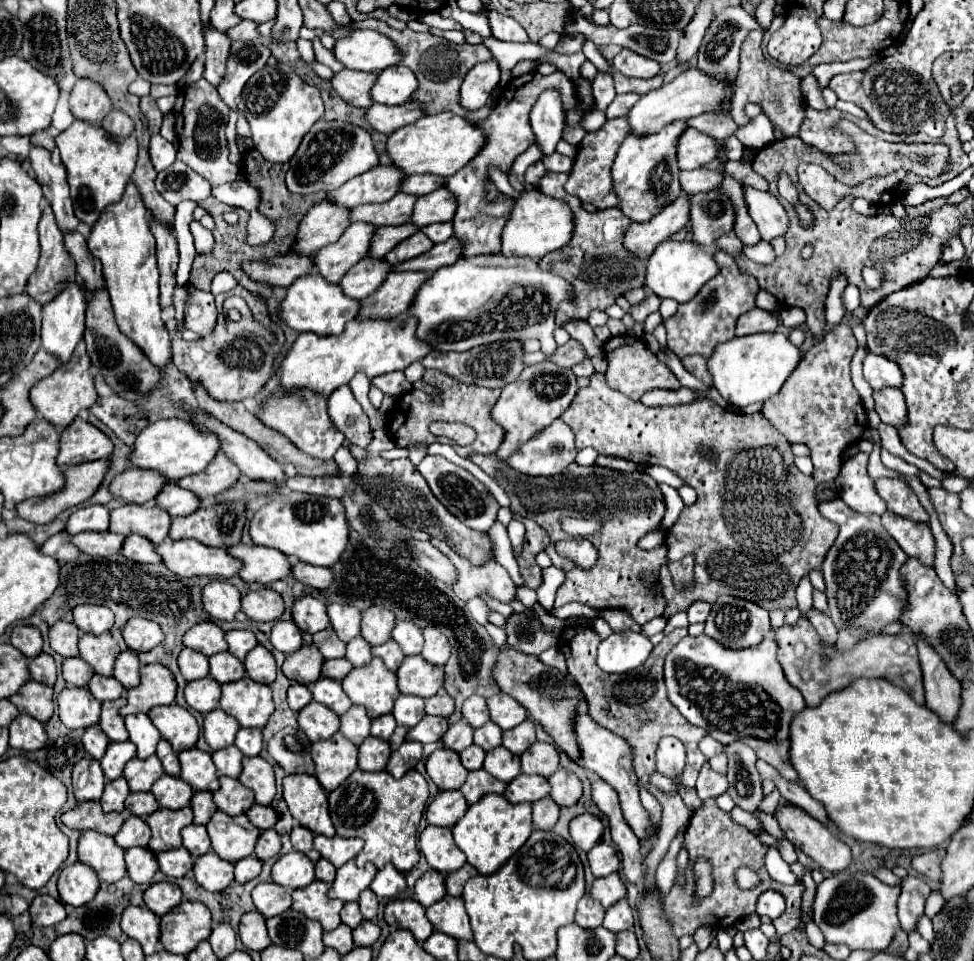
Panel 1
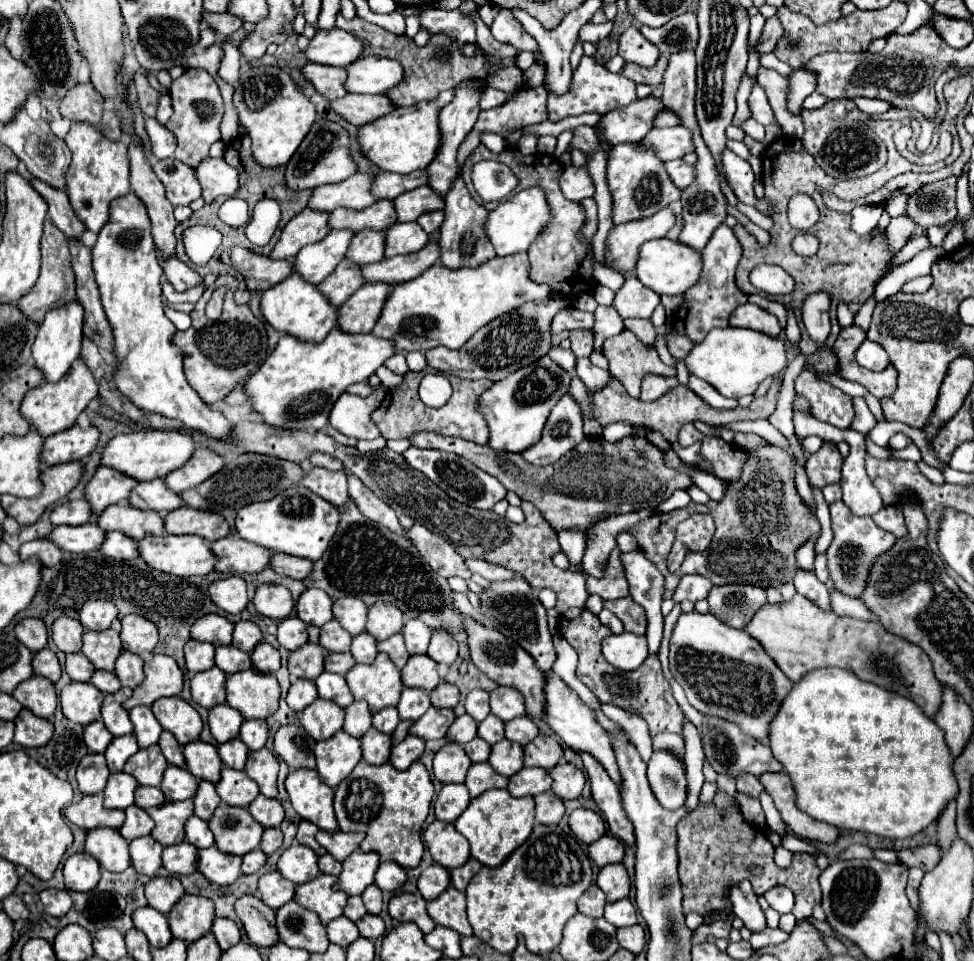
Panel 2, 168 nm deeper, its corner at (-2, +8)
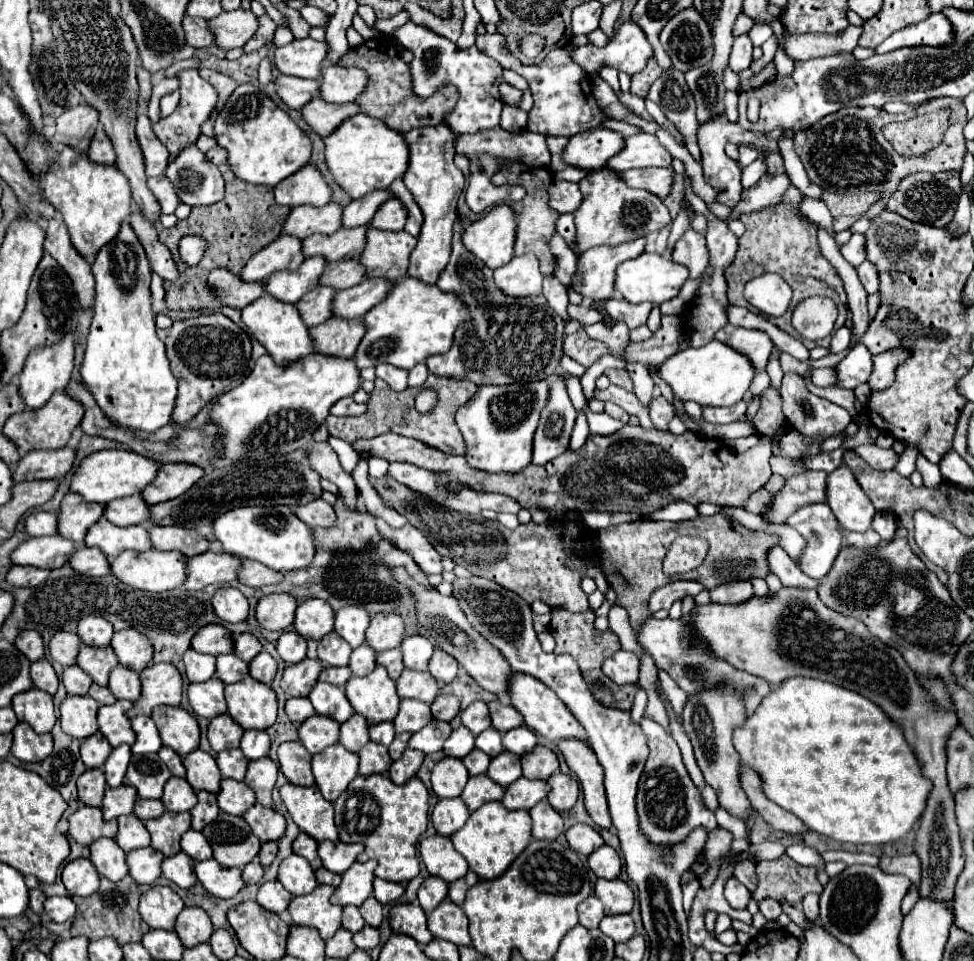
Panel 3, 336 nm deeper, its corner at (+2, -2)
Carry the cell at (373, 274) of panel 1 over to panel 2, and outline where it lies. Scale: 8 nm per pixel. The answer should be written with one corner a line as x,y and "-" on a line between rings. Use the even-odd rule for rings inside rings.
342,260
342,264
336,266
336,270
324,282
320,282
316,288
328,298
328,302
332,306
340,306
362,284
364,284
364,278
360,274
360,266
356,266
348,260

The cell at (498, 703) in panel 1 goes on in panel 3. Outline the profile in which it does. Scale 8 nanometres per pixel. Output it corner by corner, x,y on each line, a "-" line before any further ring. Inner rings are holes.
494,700
494,702
488,702
488,708
490,708
490,718
492,718
492,726
498,730
498,732
508,732
512,728
518,728
524,724
524,720
520,718
520,712
502,702
502,700

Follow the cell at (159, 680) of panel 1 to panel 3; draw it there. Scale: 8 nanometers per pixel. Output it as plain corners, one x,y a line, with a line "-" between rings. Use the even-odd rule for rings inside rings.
150,664
140,672
142,694
126,712
128,718
138,714
150,716
154,706
178,706
182,698
182,678
172,664

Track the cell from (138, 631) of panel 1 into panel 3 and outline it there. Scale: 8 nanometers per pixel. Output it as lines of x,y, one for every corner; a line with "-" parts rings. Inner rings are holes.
132,628
116,632
110,646
112,646
118,662
126,668
136,670
136,672
144,670
144,666
150,664
152,654
154,654
150,640

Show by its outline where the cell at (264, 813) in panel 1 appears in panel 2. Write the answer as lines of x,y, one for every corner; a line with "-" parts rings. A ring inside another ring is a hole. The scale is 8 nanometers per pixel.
258,794
254,798
254,802
248,806
248,810
254,816
254,820
260,822
264,828
278,828
284,820
282,804
274,798
266,798
262,794

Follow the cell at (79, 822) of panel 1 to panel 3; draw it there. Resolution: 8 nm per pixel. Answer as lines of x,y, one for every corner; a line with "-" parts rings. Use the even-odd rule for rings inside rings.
80,806
74,814
68,816
68,834
84,846
90,846
92,842
96,842
102,836
110,836
114,838
118,832
118,822
110,820
104,822
102,820
102,810
100,808
92,808
92,806

